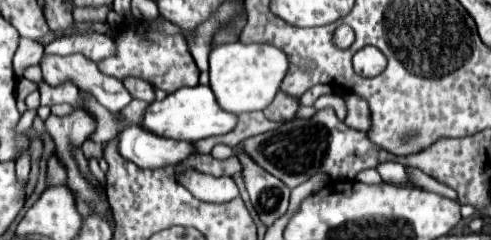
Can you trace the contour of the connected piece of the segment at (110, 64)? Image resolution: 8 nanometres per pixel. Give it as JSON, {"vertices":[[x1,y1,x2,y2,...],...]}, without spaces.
{"vertices":[[129,22,123,24,117,34,117,56,105,58,103,62,99,62,99,70,119,80,123,80,125,76,143,78,149,84,155,84,157,88,165,90,167,94,183,86,199,84,199,68,195,66,195,60,191,58,187,50,185,38,183,36,161,36,145,24,129,24]]}

